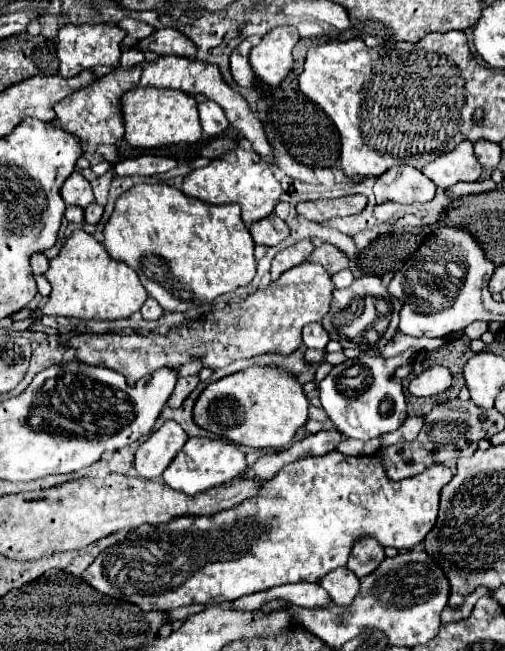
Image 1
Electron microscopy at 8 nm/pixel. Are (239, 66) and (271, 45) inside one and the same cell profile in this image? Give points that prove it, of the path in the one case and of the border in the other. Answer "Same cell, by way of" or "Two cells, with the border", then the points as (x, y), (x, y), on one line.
Two cells, with the border (253, 47), (250, 50), (249, 61), (252, 70), (255, 72), (256, 78)

